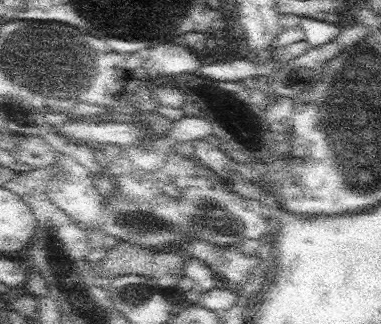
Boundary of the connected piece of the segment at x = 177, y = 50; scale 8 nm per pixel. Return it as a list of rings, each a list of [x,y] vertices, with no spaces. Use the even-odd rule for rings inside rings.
[[[168,42],[151,48],[140,74],[145,81],[149,82],[157,76],[169,77],[195,72],[201,65],[203,65],[201,57],[197,57],[190,48]]]

